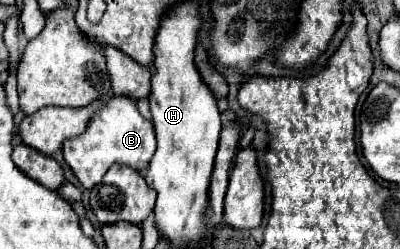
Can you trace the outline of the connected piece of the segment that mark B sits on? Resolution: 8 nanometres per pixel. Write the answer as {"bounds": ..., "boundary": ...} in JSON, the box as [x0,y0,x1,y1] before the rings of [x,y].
{"bounds":[63,95,155,189],"boundary":[[[113,95],[109,101],[105,101],[103,107],[93,113],[91,121],[87,123],[87,129],[81,135],[71,137],[63,143],[63,159],[85,189],[97,185],[113,163],[121,163],[137,171],[145,169],[153,157],[153,151],[155,129],[151,121],[141,117],[135,101],[127,95]]]}

